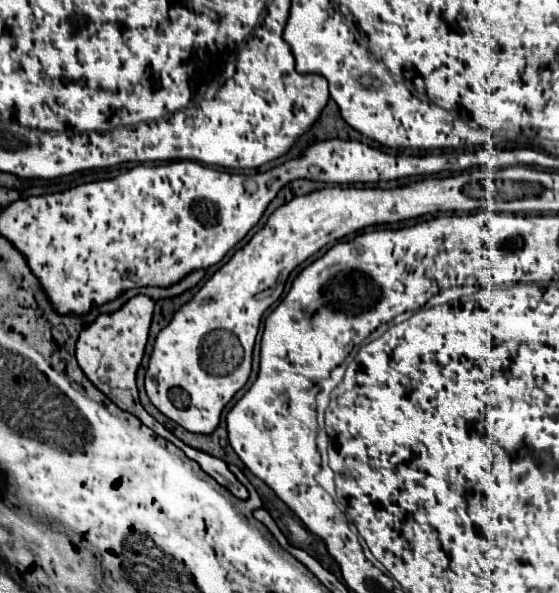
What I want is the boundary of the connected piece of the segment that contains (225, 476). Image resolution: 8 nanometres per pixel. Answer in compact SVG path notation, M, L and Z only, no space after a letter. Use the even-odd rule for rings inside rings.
M140 293L140 295L132 297L130 301L126 301L118 311L98 315L98 319L80 333L80 339L76 343L76 359L78 359L78 365L82 367L82 371L86 373L86 377L102 393L106 393L120 409L130 411L132 415L140 417L142 423L150 425L150 429L154 429L160 437L164 437L164 439L172 441L176 447L180 447L186 453L186 457L194 459L210 477L214 477L220 485L224 485L228 491L232 491L232 495L236 495L238 499L245 500L249 497L248 490L228 471L228 467L226 467L226 463L222 459L212 457L210 453L204 453L200 449L194 449L194 447L186 445L174 433L170 433L162 423L158 423L156 419L152 419L142 409L142 405L138 403L136 371L138 371L138 367L142 363L144 349L146 349L146 343L148 343L148 331L150 331L150 323L152 323L152 317L154 317L154 305L156 305L156 301L152 297Z

